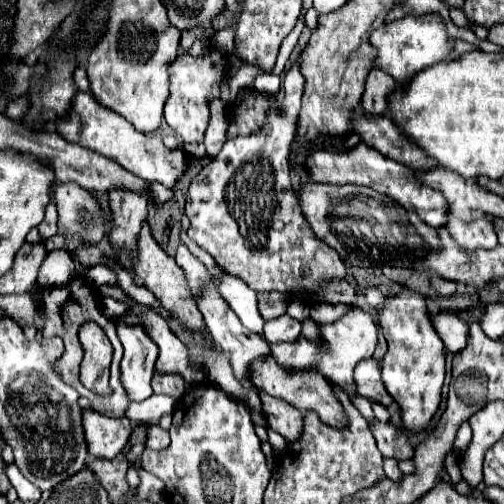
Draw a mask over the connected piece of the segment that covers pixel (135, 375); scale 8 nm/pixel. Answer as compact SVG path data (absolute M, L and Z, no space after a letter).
M116 317L114 323L124 345L122 383L126 385L132 401L144 401L152 395L150 379L154 375L158 347L148 337L142 325L130 325L124 321L124 317Z

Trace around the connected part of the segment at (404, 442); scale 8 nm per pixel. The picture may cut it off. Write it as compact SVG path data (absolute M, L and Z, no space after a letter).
M376 417L370 421L370 431L378 443L378 449L384 457L394 457L394 459L412 459L414 449L406 437L404 431L398 431L390 423L378 421Z

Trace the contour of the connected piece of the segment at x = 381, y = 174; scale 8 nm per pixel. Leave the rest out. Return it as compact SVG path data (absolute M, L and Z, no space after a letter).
M358 143L358 145L354 145L352 149L346 149L346 151L314 149L306 157L304 165L306 165L310 181L314 181L314 183L366 185L366 187L376 189L378 193L384 193L384 195L392 197L402 207L406 207L408 211L416 213L430 227L446 225L446 217L444 217L444 213L446 213L446 199L438 191L434 191L434 189L430 189L426 185L418 185L418 181L414 181L414 171L412 169L408 169L406 165L400 165L400 163L388 159L388 157L384 157L382 153L370 149L364 143Z

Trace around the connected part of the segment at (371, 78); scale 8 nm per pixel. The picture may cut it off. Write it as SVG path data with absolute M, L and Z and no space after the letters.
M372 67L366 79L366 91L362 95L362 107L366 107L366 113L386 113L386 93L394 87L396 81L392 75Z

